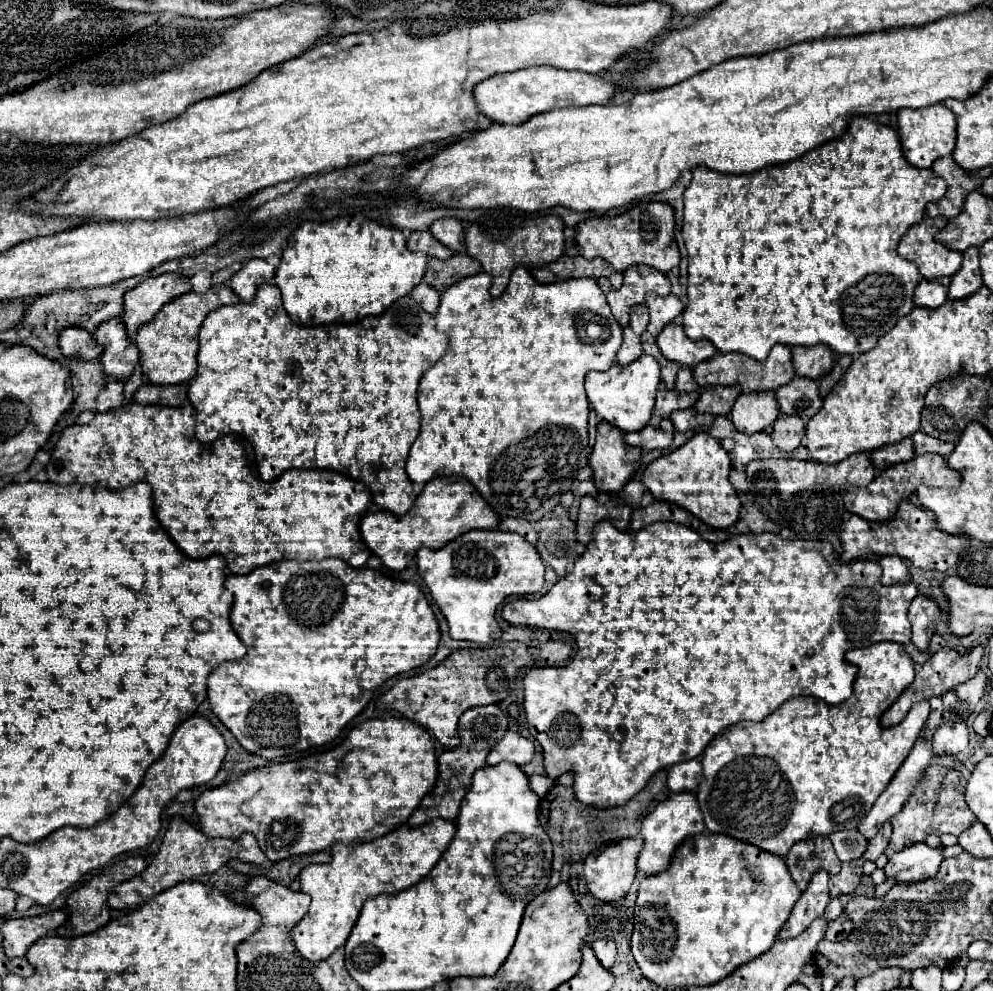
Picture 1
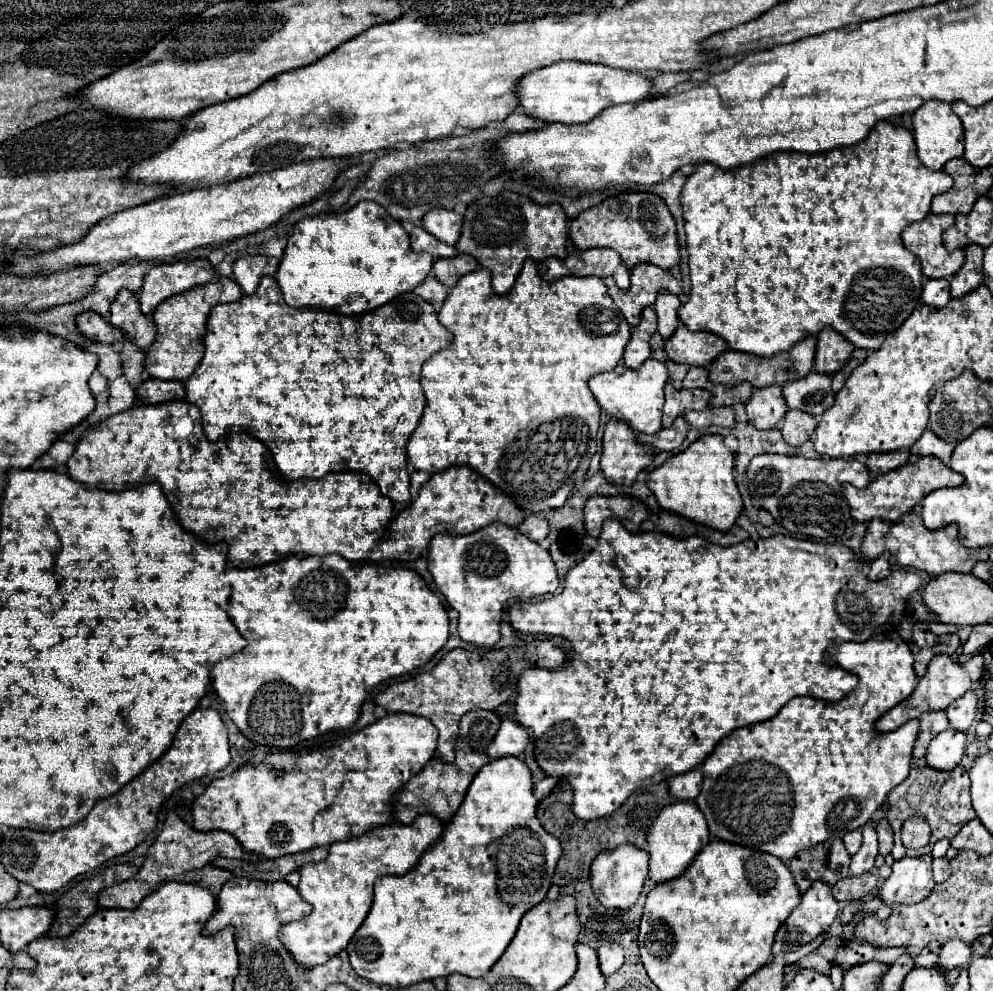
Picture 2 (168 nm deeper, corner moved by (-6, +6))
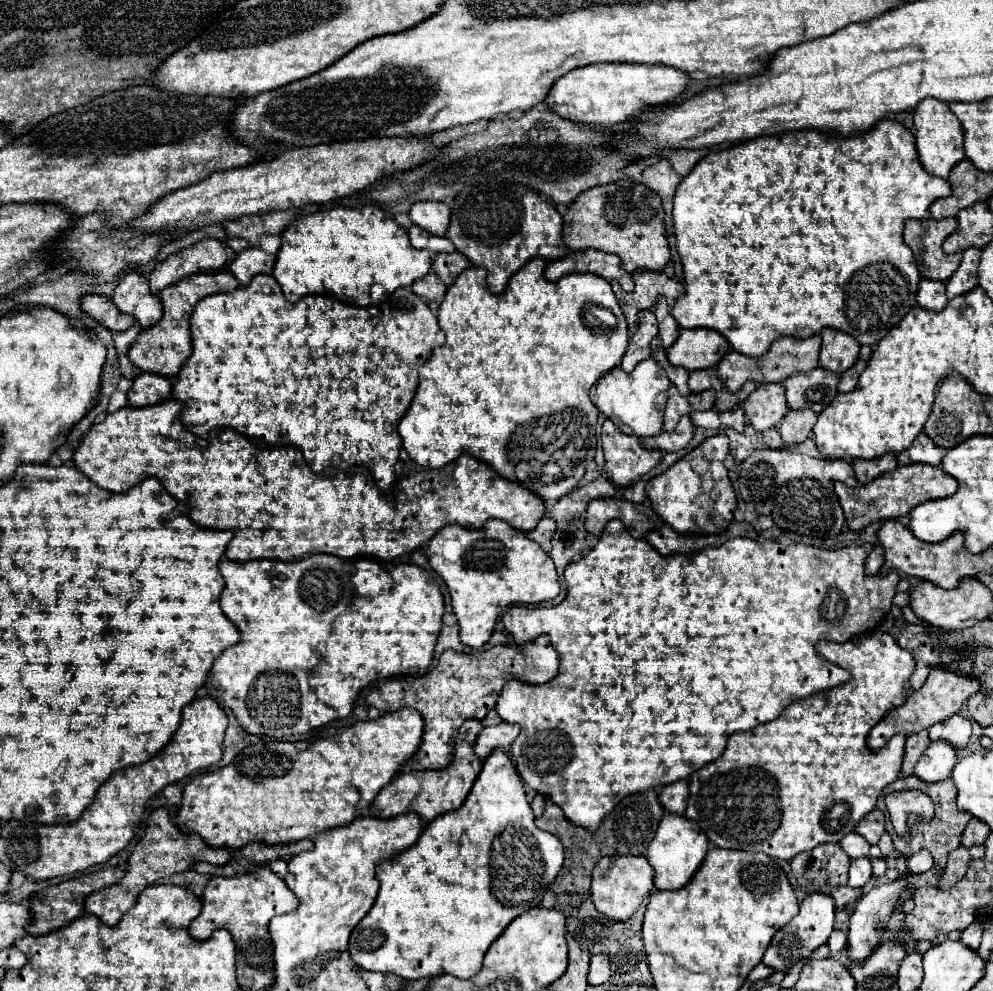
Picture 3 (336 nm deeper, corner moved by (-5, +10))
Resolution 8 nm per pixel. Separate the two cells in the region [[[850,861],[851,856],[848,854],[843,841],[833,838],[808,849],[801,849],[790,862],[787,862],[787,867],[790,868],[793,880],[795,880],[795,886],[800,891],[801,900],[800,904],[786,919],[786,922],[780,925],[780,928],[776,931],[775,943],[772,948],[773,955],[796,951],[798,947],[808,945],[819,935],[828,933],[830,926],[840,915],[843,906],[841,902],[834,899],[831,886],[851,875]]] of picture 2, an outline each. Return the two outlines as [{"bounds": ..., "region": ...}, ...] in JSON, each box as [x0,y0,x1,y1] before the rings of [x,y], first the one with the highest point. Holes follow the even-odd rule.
[{"bounds":[787,838,851,894],"region":[[[833,838],[808,849],[801,849],[787,862],[787,867],[792,872],[795,886],[803,894],[815,881],[834,886],[849,877],[850,861],[851,856],[843,841]]]},{"bounds":[772,881,842,955],"region":[[[815,881],[806,893],[801,894],[800,904],[796,906],[786,922],[780,925],[780,928],[776,931],[772,954],[778,955],[796,951],[798,947],[808,945],[819,935],[827,934],[836,917],[840,915],[842,906],[841,902],[834,899],[831,886],[824,884],[822,881]]]}]

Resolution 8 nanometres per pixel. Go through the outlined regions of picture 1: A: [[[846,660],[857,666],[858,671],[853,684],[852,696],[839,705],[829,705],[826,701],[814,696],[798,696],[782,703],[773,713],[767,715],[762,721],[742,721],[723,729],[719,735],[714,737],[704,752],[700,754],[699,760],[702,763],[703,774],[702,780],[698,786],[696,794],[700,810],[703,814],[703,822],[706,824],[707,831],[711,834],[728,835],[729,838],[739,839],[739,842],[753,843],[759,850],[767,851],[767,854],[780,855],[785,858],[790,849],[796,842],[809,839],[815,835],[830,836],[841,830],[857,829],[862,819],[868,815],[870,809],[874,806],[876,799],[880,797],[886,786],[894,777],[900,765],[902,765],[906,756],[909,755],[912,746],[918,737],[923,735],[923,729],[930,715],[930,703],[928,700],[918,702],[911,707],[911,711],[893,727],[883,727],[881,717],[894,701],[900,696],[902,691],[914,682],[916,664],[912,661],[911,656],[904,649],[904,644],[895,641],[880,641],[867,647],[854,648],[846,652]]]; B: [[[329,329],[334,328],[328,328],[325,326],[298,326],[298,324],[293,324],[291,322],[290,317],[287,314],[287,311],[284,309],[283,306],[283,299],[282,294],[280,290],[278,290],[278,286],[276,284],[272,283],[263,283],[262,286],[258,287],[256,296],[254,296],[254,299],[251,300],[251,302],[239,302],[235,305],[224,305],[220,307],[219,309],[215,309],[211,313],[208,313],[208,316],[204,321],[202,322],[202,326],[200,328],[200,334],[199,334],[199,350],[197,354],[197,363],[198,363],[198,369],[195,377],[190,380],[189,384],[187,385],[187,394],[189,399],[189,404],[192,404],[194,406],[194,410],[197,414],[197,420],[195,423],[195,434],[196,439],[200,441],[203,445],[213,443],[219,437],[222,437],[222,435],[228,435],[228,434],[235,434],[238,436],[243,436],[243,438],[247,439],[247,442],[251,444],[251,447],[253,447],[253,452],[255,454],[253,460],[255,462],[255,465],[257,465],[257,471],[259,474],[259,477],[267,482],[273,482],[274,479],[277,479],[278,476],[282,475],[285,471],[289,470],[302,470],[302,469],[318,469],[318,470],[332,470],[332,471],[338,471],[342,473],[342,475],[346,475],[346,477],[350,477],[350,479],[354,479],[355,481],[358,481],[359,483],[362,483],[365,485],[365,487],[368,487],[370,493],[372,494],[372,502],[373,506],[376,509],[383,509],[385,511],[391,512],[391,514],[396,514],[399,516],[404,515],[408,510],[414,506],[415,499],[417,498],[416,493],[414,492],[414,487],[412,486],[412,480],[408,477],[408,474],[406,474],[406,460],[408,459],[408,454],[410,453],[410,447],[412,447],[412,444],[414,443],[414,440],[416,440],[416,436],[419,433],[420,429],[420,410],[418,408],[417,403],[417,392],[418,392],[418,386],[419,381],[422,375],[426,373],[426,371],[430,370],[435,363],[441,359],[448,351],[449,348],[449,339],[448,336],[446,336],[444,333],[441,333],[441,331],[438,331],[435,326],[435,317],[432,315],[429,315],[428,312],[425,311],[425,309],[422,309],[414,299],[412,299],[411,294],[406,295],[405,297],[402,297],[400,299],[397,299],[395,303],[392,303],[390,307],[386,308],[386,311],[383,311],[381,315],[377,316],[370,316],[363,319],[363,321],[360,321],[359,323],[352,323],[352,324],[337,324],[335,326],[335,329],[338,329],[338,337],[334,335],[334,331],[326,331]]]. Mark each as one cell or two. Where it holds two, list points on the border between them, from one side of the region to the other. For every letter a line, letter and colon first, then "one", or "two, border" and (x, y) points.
A: one
B: one

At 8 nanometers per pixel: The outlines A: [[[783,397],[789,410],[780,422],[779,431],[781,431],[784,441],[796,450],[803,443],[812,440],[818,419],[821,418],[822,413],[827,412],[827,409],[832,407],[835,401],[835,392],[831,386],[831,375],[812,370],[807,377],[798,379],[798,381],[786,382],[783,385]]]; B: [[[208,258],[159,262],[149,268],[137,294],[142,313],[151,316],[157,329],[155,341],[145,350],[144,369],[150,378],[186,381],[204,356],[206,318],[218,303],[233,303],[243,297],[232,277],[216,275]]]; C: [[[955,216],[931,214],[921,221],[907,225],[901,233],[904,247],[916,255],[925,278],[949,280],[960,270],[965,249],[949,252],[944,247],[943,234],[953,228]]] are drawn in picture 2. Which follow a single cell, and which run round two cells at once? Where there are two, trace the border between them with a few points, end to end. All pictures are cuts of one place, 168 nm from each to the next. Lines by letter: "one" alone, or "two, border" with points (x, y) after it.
A: two, border (789, 409), (799, 409), (813, 415), (817, 419)
B: two, border (215, 274), (211, 279), (202, 284), (192, 286), (166, 298), (151, 313), (151, 316)
C: one

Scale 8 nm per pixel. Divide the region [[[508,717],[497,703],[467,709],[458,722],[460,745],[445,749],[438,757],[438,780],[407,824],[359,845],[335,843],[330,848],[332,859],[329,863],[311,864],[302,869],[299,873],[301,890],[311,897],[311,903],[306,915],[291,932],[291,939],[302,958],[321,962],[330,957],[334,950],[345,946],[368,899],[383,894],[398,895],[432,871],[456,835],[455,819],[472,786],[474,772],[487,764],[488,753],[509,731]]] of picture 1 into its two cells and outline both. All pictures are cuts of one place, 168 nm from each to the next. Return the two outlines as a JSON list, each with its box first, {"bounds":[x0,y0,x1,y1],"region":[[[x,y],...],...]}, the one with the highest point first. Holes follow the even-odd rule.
[{"bounds":[408,703,509,827],"region":[[[492,703],[467,709],[459,719],[458,732],[460,745],[445,749],[438,757],[438,780],[425,800],[415,809],[408,819],[409,827],[419,827],[436,818],[455,822],[458,818],[461,803],[472,786],[472,778],[477,769],[487,764],[487,756],[497,741],[504,737],[508,730],[509,715],[500,709],[500,704]]]},{"bounds":[291,818,456,962],"region":[[[436,818],[429,823],[423,823],[419,827],[409,827],[405,824],[397,827],[394,831],[360,843],[359,845],[348,845],[347,843],[335,843],[330,848],[332,859],[329,863],[311,864],[299,873],[302,892],[311,897],[311,903],[306,915],[303,915],[299,923],[292,928],[291,939],[294,941],[297,952],[309,962],[321,962],[330,957],[334,950],[345,946],[348,936],[361,916],[364,903],[372,896],[383,894],[398,895],[412,885],[424,879],[434,865],[440,860],[446,848],[456,835],[456,824],[447,819]]]}]

